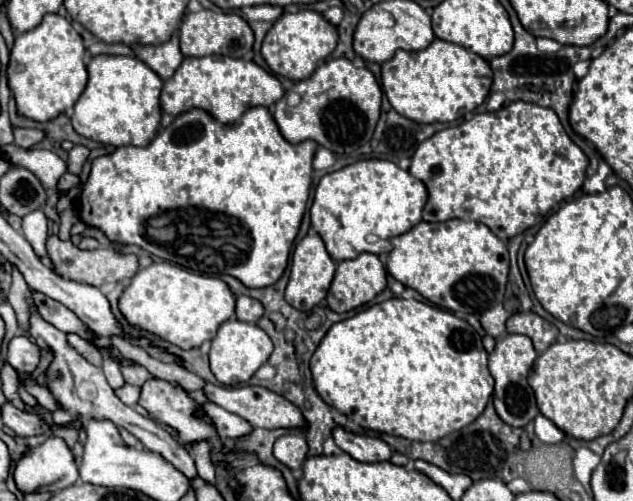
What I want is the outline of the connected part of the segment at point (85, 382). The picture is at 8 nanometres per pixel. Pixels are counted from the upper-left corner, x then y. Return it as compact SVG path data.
M34 306L30 308L32 318L30 318L30 336L34 338L34 342L38 344L40 350L44 352L52 352L54 358L50 362L50 366L46 368L46 382L44 386L48 388L48 392L54 396L54 400L66 410L70 412L74 418L80 418L82 422L88 420L110 420L116 426L126 428L128 432L132 432L148 450L160 452L166 460L174 462L174 466L178 466L178 470L182 470L190 480L196 476L196 466L194 466L194 458L190 456L190 452L176 440L172 438L164 428L160 428L154 420L140 416L134 408L126 406L110 388L110 384L106 382L106 376L102 372L102 368L90 364L84 356L80 356L66 340L66 334L62 334L60 330L54 330L54 326L50 326L48 322L42 322L42 318L38 318L38 314L34 314Z

